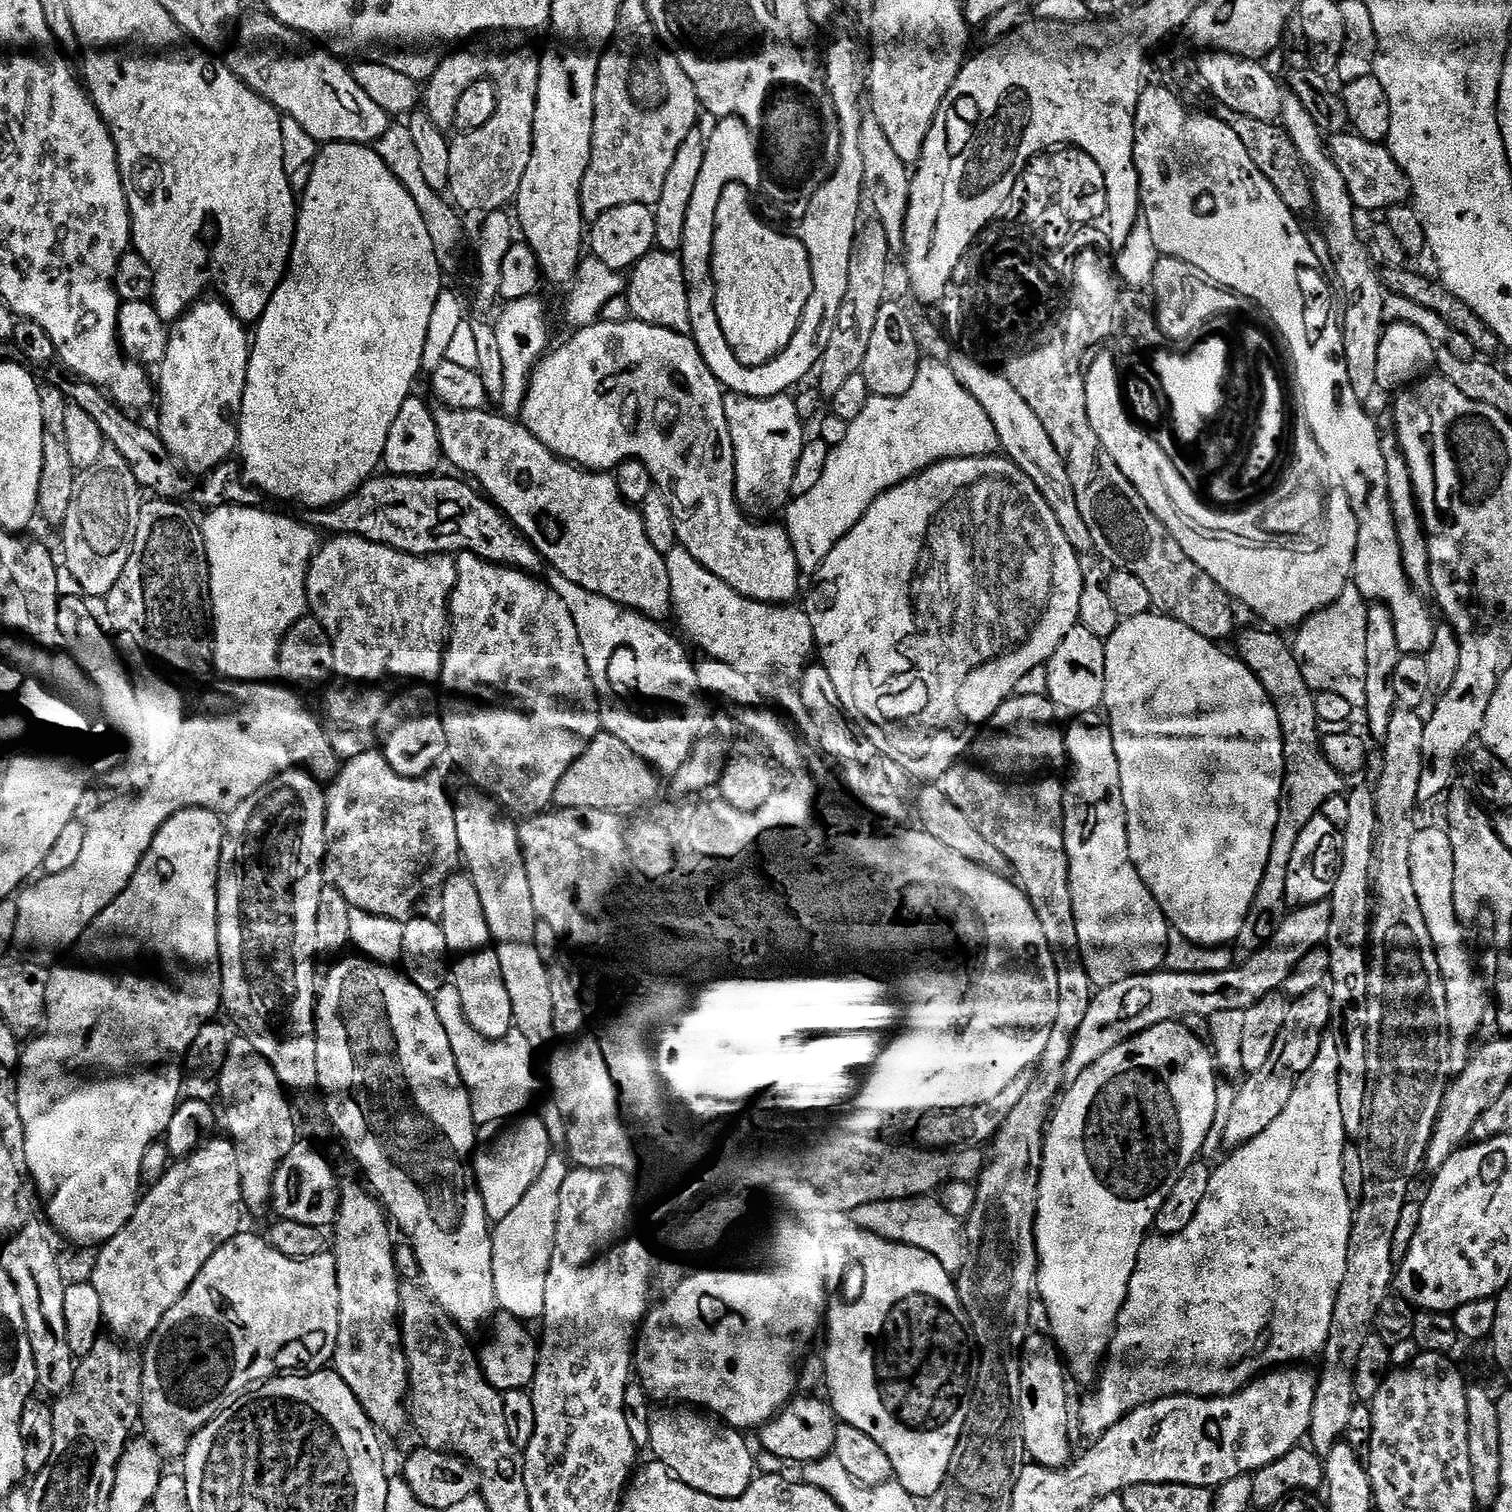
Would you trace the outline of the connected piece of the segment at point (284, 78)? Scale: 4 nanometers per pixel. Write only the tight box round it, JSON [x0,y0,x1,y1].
[226,10,390,145]

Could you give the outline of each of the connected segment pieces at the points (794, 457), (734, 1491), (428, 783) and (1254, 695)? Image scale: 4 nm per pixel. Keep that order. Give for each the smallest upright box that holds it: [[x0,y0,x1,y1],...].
[[724,394,806,518],[650,1410,754,1500],[324,750,461,922],[1102,610,1284,948]]

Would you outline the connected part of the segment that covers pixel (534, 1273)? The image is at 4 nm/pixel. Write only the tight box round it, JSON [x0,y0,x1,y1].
[492,1156,570,1322]

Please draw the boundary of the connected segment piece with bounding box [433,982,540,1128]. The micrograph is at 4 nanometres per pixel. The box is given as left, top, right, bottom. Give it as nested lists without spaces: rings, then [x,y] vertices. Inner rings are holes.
[[[446,982],[433,995],[435,1009],[442,1026],[446,1029],[447,1037],[450,1038],[451,1050],[454,1051],[455,1062],[458,1064],[459,1076],[463,1084],[467,1086],[467,1092],[471,1098],[471,1114],[478,1128],[484,1128],[490,1124],[506,1120],[516,1114],[523,1115],[534,1102],[540,1092],[540,1080],[534,1073],[534,1056],[536,1050],[530,1046],[529,1039],[521,1031],[513,1027],[500,1040],[488,1040],[484,1035],[470,1026],[469,1020],[462,1010],[462,996],[454,982]]]

